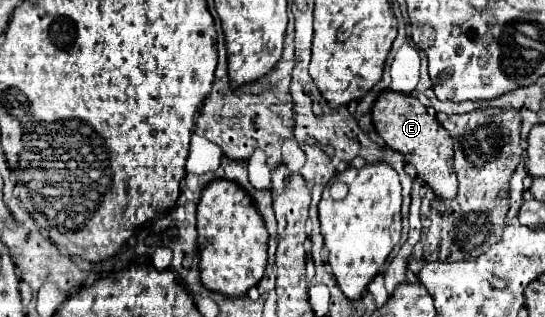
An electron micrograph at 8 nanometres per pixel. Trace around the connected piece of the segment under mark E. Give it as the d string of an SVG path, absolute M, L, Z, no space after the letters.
M383 91L373 109L373 125L381 133L387 147L403 153L405 161L417 169L417 175L439 195L451 199L457 193L457 177L453 171L453 139L433 113L427 111L413 95L401 95L395 91Z

